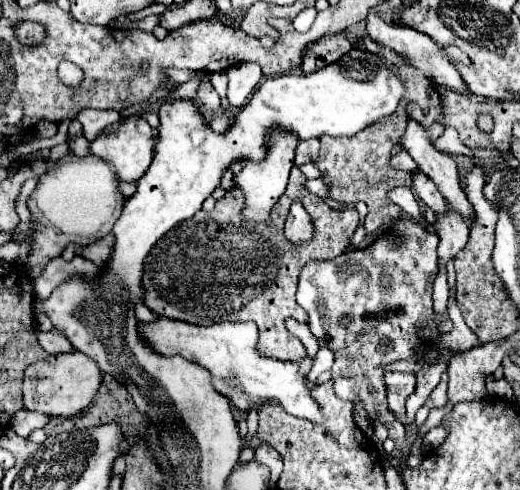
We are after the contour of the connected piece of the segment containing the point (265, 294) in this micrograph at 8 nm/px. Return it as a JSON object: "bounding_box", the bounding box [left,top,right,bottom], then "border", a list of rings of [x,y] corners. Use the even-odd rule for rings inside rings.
{"bounding_box":[144,166,360,362],"border":[[[298,166],[292,168],[288,188],[274,204],[270,220],[264,224],[244,220],[240,216],[242,210],[244,194],[240,188],[232,188],[216,202],[212,212],[200,210],[160,238],[160,264],[150,254],[144,268],[144,304],[160,316],[198,326],[222,320],[254,320],[260,334],[256,348],[260,348],[262,356],[300,362],[306,356],[306,348],[284,326],[288,318],[302,324],[308,322],[308,314],[296,304],[300,268],[310,260],[330,260],[348,250],[350,238],[360,224],[360,214],[356,208],[334,212],[322,198],[308,192],[306,176]],[[294,200],[302,202],[314,224],[312,240],[302,244],[292,244],[284,236],[284,220]]]}

